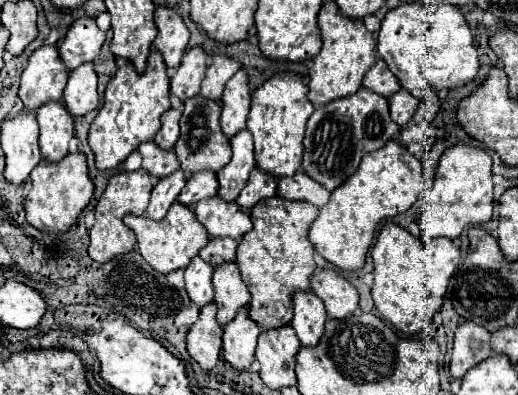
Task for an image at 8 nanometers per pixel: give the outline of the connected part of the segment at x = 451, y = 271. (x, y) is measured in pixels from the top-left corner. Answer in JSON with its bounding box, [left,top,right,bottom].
[372,223,460,335]

